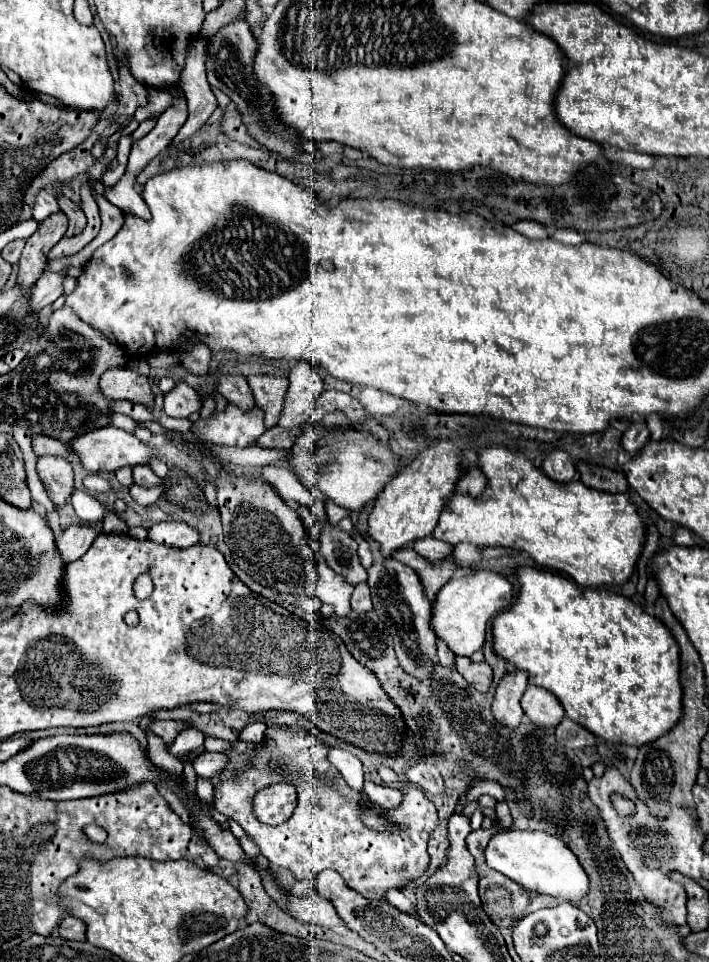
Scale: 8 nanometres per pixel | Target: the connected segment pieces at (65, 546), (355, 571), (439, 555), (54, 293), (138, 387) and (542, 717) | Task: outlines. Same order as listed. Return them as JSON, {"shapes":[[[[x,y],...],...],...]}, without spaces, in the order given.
{"shapes":[[[[79,524],[67,526],[61,538],[57,540],[57,548],[63,554],[63,560],[73,562],[81,558],[99,534],[101,534],[101,526],[79,526]]],[[[323,526],[321,530],[321,554],[325,556],[327,564],[351,584],[365,582],[367,572],[359,562],[357,542],[353,540],[353,536],[339,530],[337,526]]],[[[427,536],[427,538],[419,538],[419,542],[413,542],[413,550],[419,552],[421,556],[429,558],[431,562],[439,562],[453,550],[453,546],[449,546],[447,542],[441,542],[433,536]]],[[[67,268],[57,272],[57,274],[47,270],[35,286],[35,292],[33,292],[35,306],[33,308],[43,308],[47,304],[53,304],[63,294],[63,280],[65,278],[67,278]]],[[[131,364],[115,366],[115,370],[105,370],[103,378],[99,380],[99,386],[109,402],[131,400],[137,404],[145,404],[149,410],[153,408],[151,384]]],[[[529,686],[525,690],[521,698],[521,706],[525,714],[533,720],[533,724],[543,728],[555,728],[565,716],[561,702],[549,690],[537,686]]]]}

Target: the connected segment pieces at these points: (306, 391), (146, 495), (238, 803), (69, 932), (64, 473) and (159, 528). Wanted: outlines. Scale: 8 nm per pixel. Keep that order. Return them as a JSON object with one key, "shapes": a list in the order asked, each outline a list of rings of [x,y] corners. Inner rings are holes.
{"shapes":[[[[295,362],[289,370],[289,382],[291,388],[285,398],[283,416],[279,420],[279,426],[293,428],[311,418],[313,404],[323,392],[323,380],[315,372],[315,368],[309,362]]],[[[133,484],[133,486],[131,486],[131,496],[133,496],[135,502],[147,506],[147,504],[153,504],[153,502],[161,496],[163,490],[165,490],[165,486],[163,486],[163,488],[143,488],[143,486]]],[[[267,726],[265,742],[261,746],[263,748],[259,754],[253,754],[255,764],[251,770],[235,780],[227,780],[215,786],[215,808],[241,824],[247,836],[259,846],[261,856],[269,860],[271,868],[287,868],[297,880],[311,880],[317,872],[331,868],[343,876],[347,886],[367,898],[379,898],[387,888],[399,888],[403,880],[425,874],[431,864],[427,838],[437,824],[437,810],[421,788],[405,788],[403,802],[397,810],[381,810],[385,818],[401,826],[401,832],[377,834],[365,828],[357,816],[357,806],[367,802],[365,796],[339,780],[337,770],[325,758],[327,748],[323,742],[299,728],[297,732],[281,732],[277,726]],[[271,758],[279,758],[289,768],[301,770],[301,776],[293,778],[299,794],[297,810],[293,810],[293,816],[279,826],[265,826],[251,812],[251,800],[259,788],[283,782],[279,774],[265,766]],[[327,780],[331,780],[335,786],[327,786]]],[[[65,916],[63,922],[59,924],[59,936],[67,940],[85,940],[85,930],[87,924],[75,916]]],[[[39,456],[37,474],[55,506],[65,504],[71,498],[71,492],[75,490],[71,462],[59,456]]],[[[159,522],[151,526],[149,540],[173,548],[189,548],[199,542],[199,532],[185,522]]]]}

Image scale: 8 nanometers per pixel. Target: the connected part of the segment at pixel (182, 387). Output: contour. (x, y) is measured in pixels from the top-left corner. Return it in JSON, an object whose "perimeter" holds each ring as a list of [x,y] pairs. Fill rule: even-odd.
{"perimeter":[[[185,380],[177,382],[175,388],[165,394],[163,412],[171,418],[187,418],[193,412],[199,412],[199,408],[201,408],[199,396]]]}

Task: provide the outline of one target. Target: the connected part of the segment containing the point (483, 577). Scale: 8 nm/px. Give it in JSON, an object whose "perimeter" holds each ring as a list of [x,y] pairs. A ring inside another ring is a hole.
{"perimeter":[[[477,570],[469,576],[453,578],[443,586],[437,594],[435,608],[431,614],[431,626],[439,638],[447,642],[447,646],[459,656],[471,656],[473,652],[481,650],[485,644],[487,624],[499,612],[509,608],[513,600],[513,584],[491,570]]]}

